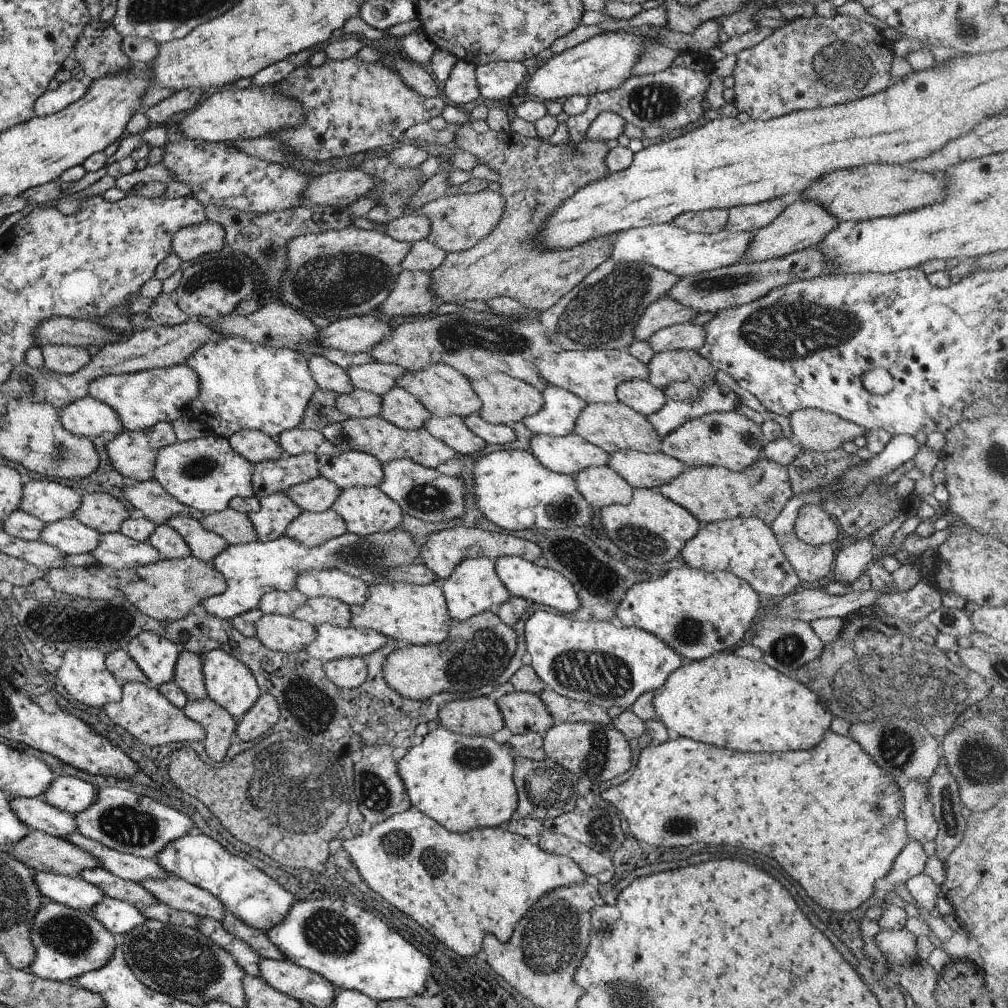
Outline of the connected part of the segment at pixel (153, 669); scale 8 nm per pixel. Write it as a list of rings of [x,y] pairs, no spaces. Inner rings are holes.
[[[144,632],[128,644],[128,654],[148,677],[149,684],[158,686],[173,680],[175,664],[181,652],[166,638]]]

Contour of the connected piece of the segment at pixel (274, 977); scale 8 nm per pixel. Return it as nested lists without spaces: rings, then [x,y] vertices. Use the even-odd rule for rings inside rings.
[[[262,958],[258,966],[260,978],[278,992],[295,998],[304,1006],[332,1006],[337,988],[323,976],[286,958]]]

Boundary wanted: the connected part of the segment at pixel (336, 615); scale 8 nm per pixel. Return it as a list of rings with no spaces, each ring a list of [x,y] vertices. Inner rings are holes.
[[[309,597],[306,604],[295,610],[292,615],[316,628],[326,623],[337,627],[351,625],[351,606],[340,598]]]

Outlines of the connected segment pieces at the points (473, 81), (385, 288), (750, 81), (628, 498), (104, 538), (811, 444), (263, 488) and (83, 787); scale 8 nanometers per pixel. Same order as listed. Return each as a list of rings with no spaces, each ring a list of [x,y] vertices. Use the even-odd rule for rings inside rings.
[[[457,59],[457,63],[445,80],[445,89],[443,90],[453,104],[466,104],[481,95],[475,68],[474,63]]]
[[[354,225],[339,231],[307,234],[292,239],[287,244],[289,250],[289,268],[281,282],[281,296],[288,304],[308,317],[321,316],[334,321],[361,317],[379,310],[383,302],[390,296],[398,275],[404,270],[402,263],[411,251],[412,243],[400,242],[391,236],[375,230],[365,230]]]
[[[815,14],[810,18],[787,21],[759,44],[736,54],[733,104],[739,112],[746,112],[752,119],[767,121],[799,110],[831,107],[861,99],[876,94],[889,85],[893,55],[886,38],[874,25],[854,17],[837,14],[825,18]]]
[[[608,465],[585,468],[573,477],[578,492],[596,512],[608,505],[632,502],[634,487]]]
[[[120,531],[103,534],[91,554],[100,565],[113,569],[134,569],[162,560],[161,554],[149,541],[136,542]]]
[[[802,409],[790,416],[792,439],[805,449],[830,452],[865,433],[863,426],[822,409]]]
[[[314,453],[284,455],[275,461],[254,464],[254,494],[261,499],[274,493],[286,493],[294,485],[320,476],[319,459]]]
[[[57,775],[40,798],[50,806],[77,815],[95,801],[96,793],[91,783],[71,775]]]

